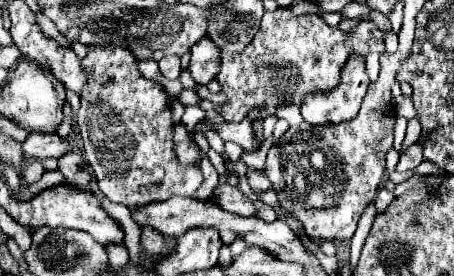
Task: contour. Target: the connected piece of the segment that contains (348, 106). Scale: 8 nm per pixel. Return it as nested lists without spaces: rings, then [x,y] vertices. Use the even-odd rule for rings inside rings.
[[[351,55],[343,67],[337,89],[327,95],[307,95],[301,107],[301,115],[311,125],[351,121],[359,113],[367,85],[369,77],[365,73],[365,61]]]

